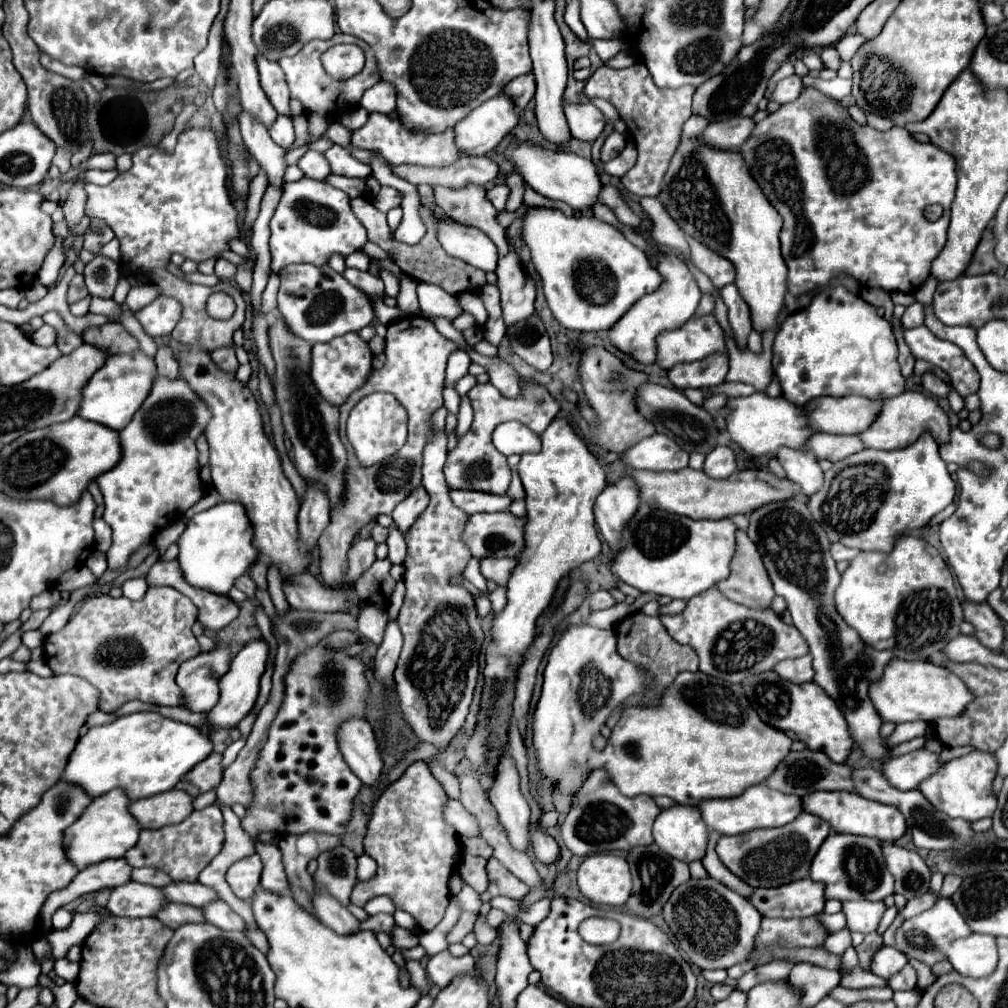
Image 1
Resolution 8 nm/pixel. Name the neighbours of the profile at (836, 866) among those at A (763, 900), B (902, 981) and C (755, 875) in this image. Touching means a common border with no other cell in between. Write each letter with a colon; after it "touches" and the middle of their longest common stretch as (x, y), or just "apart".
A: touches (820, 882)
B: apart
C: touches (816, 853)

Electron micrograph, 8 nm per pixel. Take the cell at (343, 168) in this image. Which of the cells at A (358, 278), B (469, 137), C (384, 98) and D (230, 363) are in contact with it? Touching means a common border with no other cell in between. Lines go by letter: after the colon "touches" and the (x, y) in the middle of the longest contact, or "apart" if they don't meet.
A: apart
B: apart
C: apart
D: apart

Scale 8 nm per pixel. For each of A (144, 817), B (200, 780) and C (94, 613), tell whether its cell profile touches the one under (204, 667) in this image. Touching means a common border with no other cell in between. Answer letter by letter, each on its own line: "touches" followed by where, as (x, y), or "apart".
A: apart
B: apart
C: touches (179, 686)

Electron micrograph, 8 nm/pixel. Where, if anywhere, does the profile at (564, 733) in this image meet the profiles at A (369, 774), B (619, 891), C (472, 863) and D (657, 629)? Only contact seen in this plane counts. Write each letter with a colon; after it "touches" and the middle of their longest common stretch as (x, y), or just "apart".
A: apart
B: apart
C: apart
D: touches (629, 660)

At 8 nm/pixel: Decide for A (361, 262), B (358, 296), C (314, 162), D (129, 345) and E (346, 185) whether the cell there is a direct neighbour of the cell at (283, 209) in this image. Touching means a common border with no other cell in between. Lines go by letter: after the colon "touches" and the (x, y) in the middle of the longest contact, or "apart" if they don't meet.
A: touches (353, 252)
B: touches (303, 263)
C: touches (313, 178)
D: apart
E: touches (337, 188)

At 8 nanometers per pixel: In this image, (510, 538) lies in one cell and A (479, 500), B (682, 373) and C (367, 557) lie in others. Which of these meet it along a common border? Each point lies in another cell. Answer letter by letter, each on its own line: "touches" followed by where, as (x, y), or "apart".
A: touches (487, 512)
B: apart
C: apart

